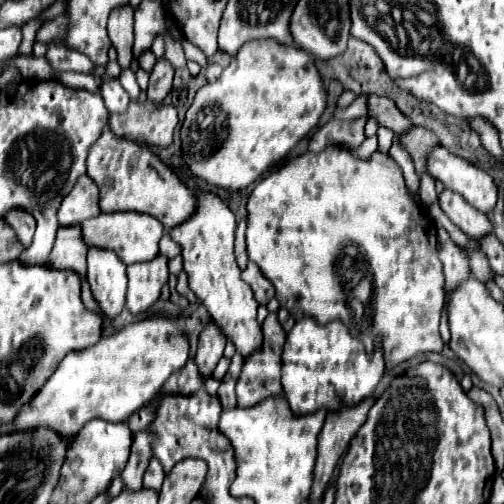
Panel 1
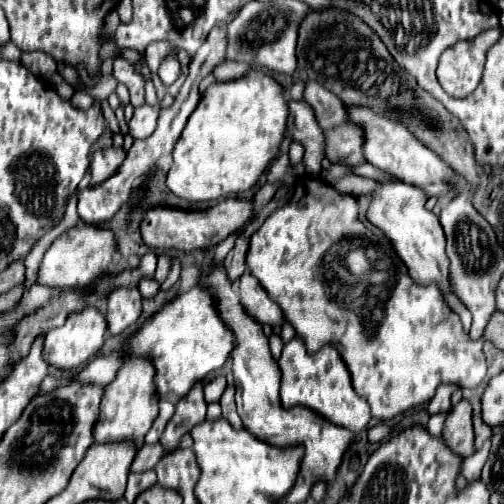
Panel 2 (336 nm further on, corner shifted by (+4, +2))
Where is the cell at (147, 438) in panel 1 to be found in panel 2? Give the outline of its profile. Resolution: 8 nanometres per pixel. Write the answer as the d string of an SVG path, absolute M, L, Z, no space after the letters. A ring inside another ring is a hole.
M202 382L194 384L188 396L180 398L176 406L176 414L172 416L160 438L160 444L164 444L166 448L176 448L186 432L190 432L196 424L202 424L206 420L206 402L204 402L202 386L204 386Z

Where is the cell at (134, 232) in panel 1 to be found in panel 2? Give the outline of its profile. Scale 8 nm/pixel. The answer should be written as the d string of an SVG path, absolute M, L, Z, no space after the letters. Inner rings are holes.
M78 224L70 230L66 230L62 236L58 236L50 248L46 250L40 270L38 270L38 284L48 286L48 288L60 288L60 290L70 290L70 288L82 288L90 282L94 282L98 276L102 276L108 270L110 258L116 252L116 242L114 234L104 228L96 228L90 224Z

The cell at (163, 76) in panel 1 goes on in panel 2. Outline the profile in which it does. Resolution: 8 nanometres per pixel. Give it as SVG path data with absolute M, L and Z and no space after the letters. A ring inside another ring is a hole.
M152 106L136 108L136 112L130 120L130 130L128 130L130 136L134 140L148 138L156 128L156 120L158 120L158 108L152 108Z

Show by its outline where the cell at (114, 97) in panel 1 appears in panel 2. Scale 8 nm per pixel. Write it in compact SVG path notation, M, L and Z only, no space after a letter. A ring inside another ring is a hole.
M114 146L96 150L94 156L92 156L92 164L90 164L90 174L92 174L90 186L98 186L104 180L108 180L120 168L120 164L124 162L124 156L126 156L124 150L114 148Z

